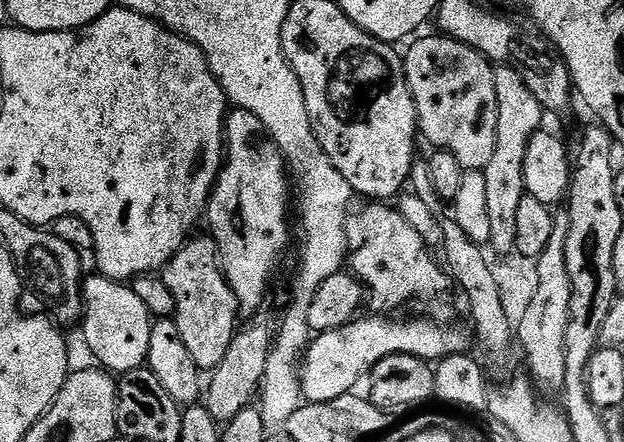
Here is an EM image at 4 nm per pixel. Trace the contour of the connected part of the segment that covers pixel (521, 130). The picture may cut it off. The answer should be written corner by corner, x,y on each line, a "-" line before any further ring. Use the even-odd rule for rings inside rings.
500,66
496,68
494,74
494,90
498,90
498,142
494,146
494,158
490,158
488,165
484,167
484,177
486,178
486,211
490,214
490,238
488,244
500,256
513,255
516,252
518,242
518,205
524,197
524,167
526,166
526,146
530,146
530,138
541,131
540,124
546,119
544,108
530,94
526,82
522,82
522,74
511,66

